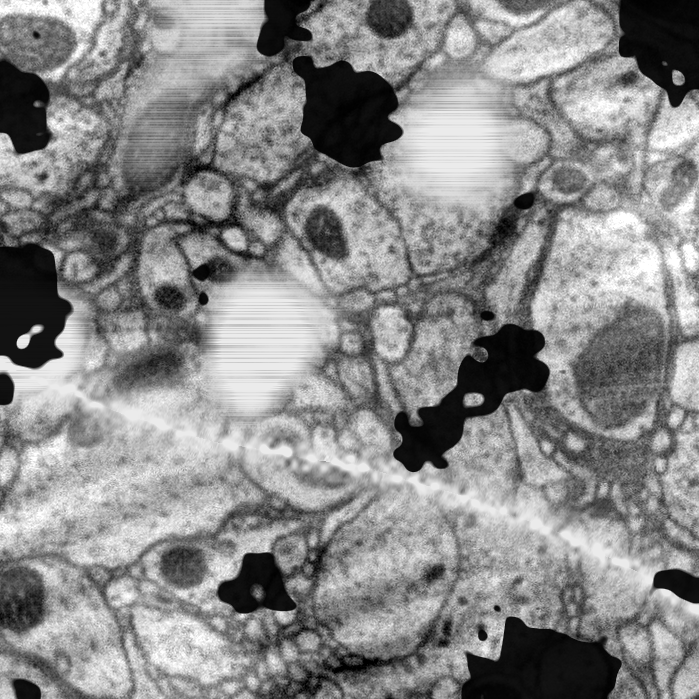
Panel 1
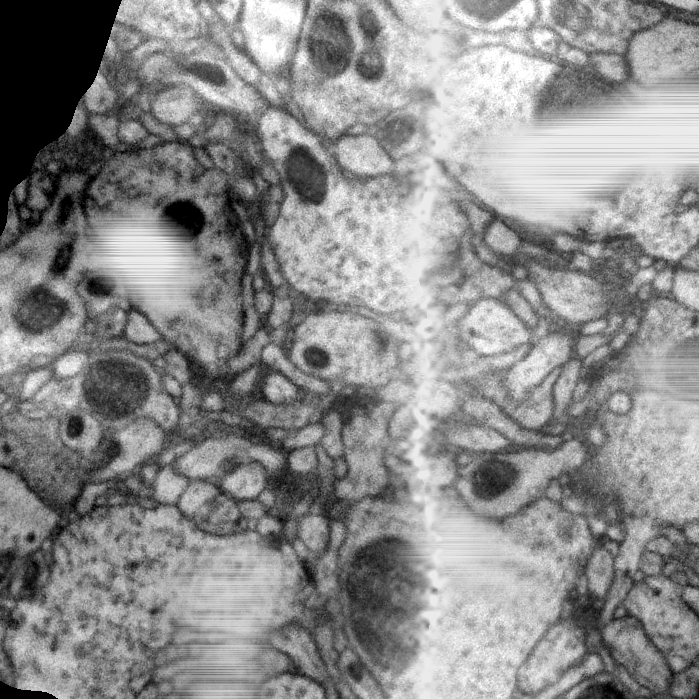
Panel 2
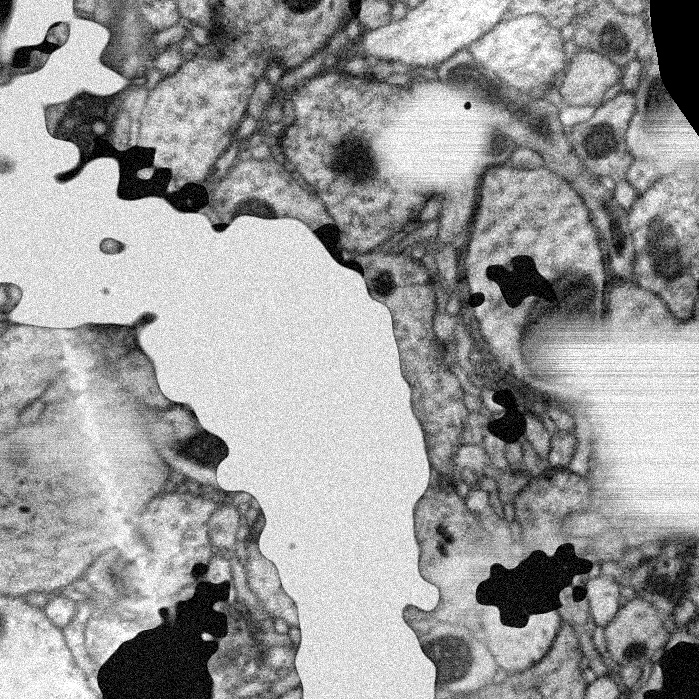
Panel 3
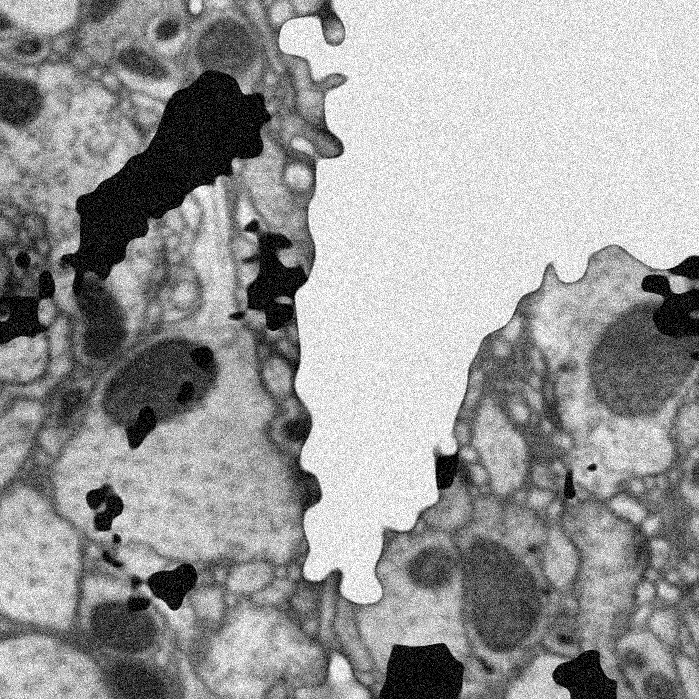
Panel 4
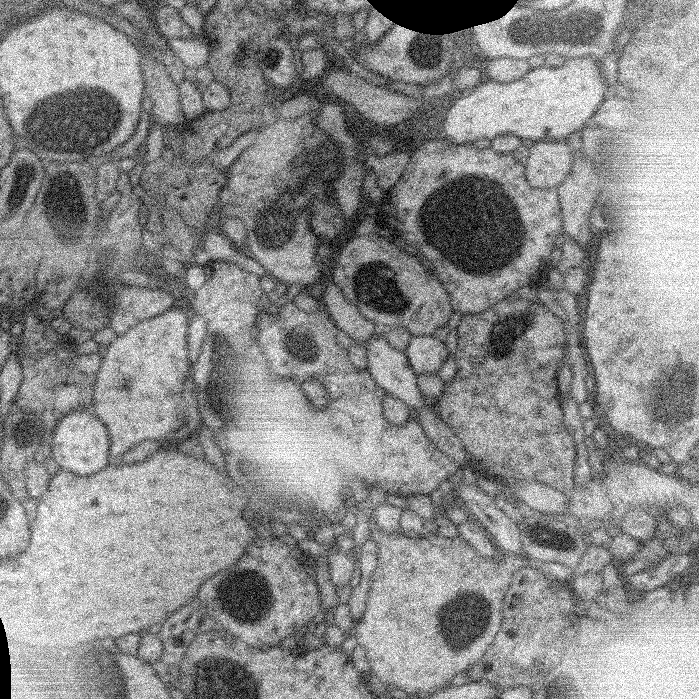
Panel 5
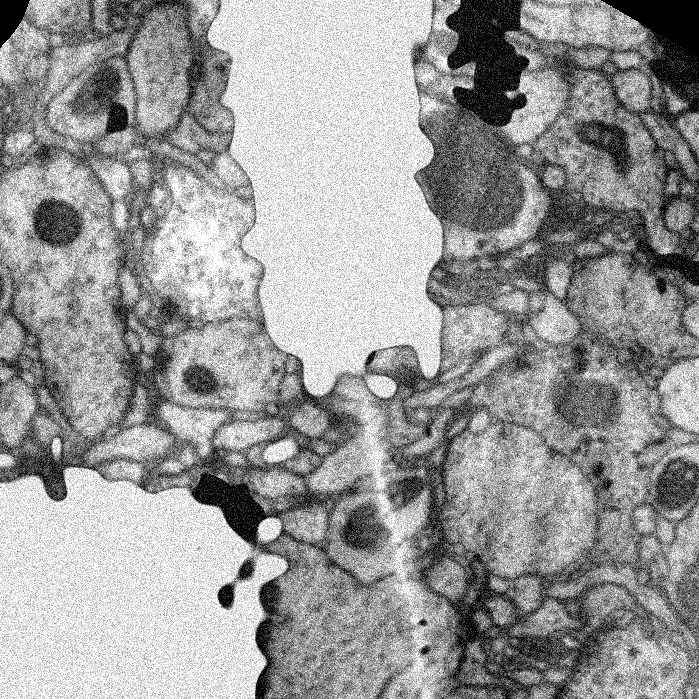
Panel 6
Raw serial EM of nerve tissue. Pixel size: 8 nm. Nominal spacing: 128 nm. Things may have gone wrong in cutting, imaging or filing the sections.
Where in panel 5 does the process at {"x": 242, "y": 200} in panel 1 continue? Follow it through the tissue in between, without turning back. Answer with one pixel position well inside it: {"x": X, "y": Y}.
{"x": 345, "y": 316}

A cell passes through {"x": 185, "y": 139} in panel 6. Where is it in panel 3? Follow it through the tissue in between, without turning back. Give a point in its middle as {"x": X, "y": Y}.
{"x": 531, "y": 121}

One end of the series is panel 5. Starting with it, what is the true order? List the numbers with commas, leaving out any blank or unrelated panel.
5, 3, 1, 6, 2, 4

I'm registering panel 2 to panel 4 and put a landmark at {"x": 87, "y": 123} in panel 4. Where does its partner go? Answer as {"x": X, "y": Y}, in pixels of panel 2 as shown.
{"x": 121, "y": 542}

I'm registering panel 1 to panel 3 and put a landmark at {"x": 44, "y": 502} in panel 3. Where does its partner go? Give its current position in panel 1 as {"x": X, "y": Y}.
{"x": 106, "y": 482}

